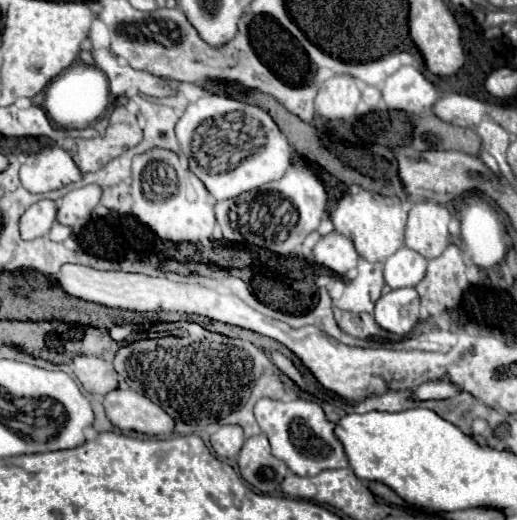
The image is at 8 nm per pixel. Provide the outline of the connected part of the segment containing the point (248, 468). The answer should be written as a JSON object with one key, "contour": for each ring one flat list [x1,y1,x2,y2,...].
{"contour":[[263,434,245,440,237,464,245,482,263,494,277,494,287,474,287,466,271,454,269,440]]}

